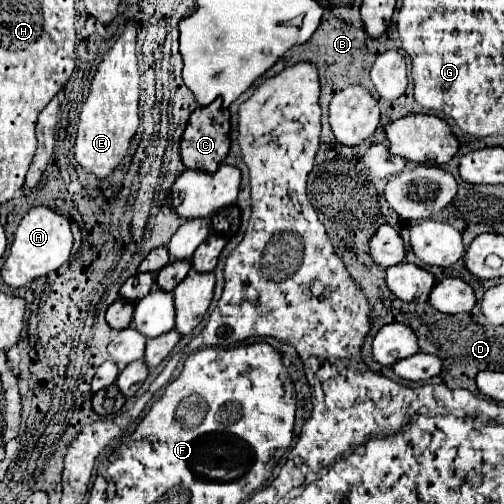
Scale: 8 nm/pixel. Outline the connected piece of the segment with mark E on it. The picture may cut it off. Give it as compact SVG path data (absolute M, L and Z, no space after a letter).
M129 22L125 26L125 32L103 56L91 80L89 96L79 112L75 158L87 172L93 172L97 178L107 178L115 170L115 166L121 164L123 156L127 154L129 142L139 126L139 68L135 56L135 40L137 24Z

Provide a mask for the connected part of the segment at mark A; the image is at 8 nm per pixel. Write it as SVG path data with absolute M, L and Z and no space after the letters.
M45 204L33 206L23 216L23 220L15 230L15 238L9 248L9 256L3 264L1 276L9 286L25 286L29 280L35 280L65 264L71 256L71 246L73 246L73 234L69 220Z

